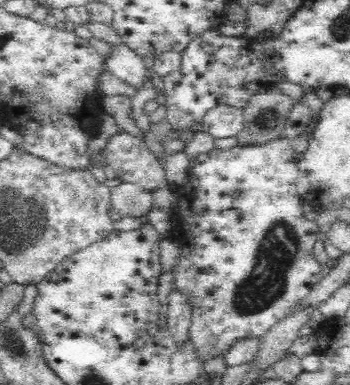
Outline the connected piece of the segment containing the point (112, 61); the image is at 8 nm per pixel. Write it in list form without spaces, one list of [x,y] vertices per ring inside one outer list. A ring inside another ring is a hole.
[[[123,43],[119,45],[111,44],[113,49],[111,49],[111,53],[107,55],[106,59],[108,70],[117,79],[121,79],[121,81],[138,89],[150,73],[143,63],[143,58],[135,55],[135,52]]]

